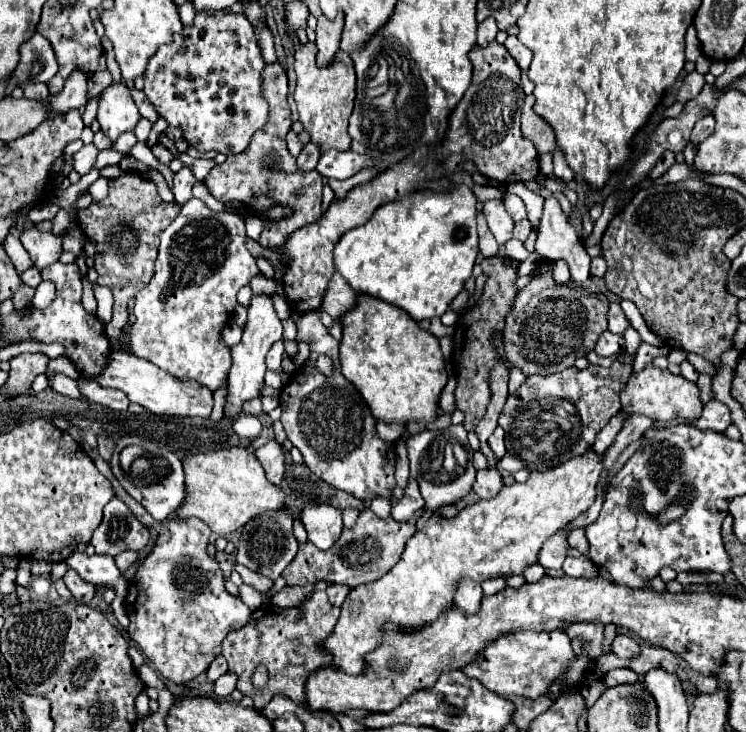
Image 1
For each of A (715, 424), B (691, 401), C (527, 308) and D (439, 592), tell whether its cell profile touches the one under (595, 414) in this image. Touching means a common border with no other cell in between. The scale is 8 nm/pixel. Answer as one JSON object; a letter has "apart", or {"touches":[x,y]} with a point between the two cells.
{"A":"apart","B":{"touches":[620,392]},"C":{"touches":[550,374]},"D":{"touches":[572,457]}}

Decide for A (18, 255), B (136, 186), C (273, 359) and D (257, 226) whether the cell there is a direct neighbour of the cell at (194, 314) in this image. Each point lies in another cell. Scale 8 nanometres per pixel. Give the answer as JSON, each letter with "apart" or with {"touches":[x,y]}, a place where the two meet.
{"A":"apart","B":{"touches":[157,251]},"C":"apart","D":{"touches":[245,227]}}

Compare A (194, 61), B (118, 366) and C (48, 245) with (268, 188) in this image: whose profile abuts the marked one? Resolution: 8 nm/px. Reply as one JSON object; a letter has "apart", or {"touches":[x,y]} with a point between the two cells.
{"A":{"touches":[268,113]},"B":"apart","C":"apart"}

